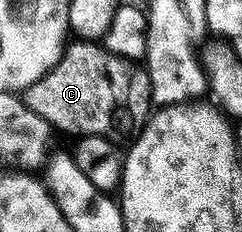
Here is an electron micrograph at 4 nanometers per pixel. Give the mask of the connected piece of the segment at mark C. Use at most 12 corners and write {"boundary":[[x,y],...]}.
{"boundary":[[65,44],[23,90],[81,138],[135,138],[154,109],[143,64]]}

